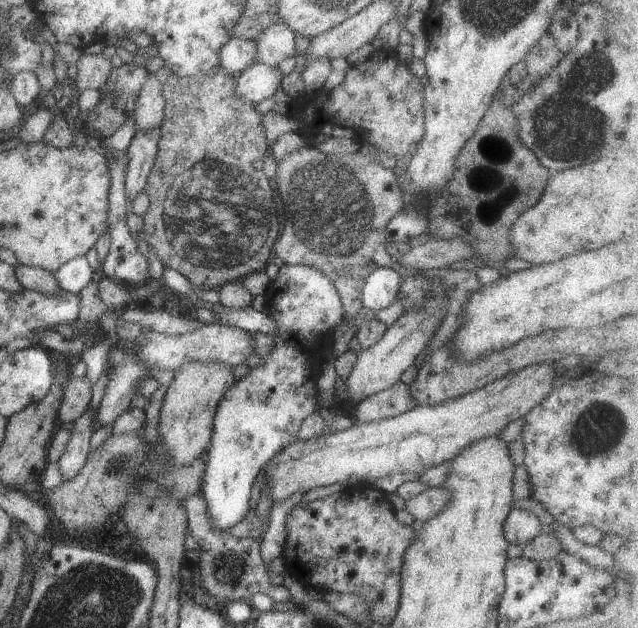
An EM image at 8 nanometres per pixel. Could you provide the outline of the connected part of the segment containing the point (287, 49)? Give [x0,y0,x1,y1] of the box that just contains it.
[255,22,296,67]

